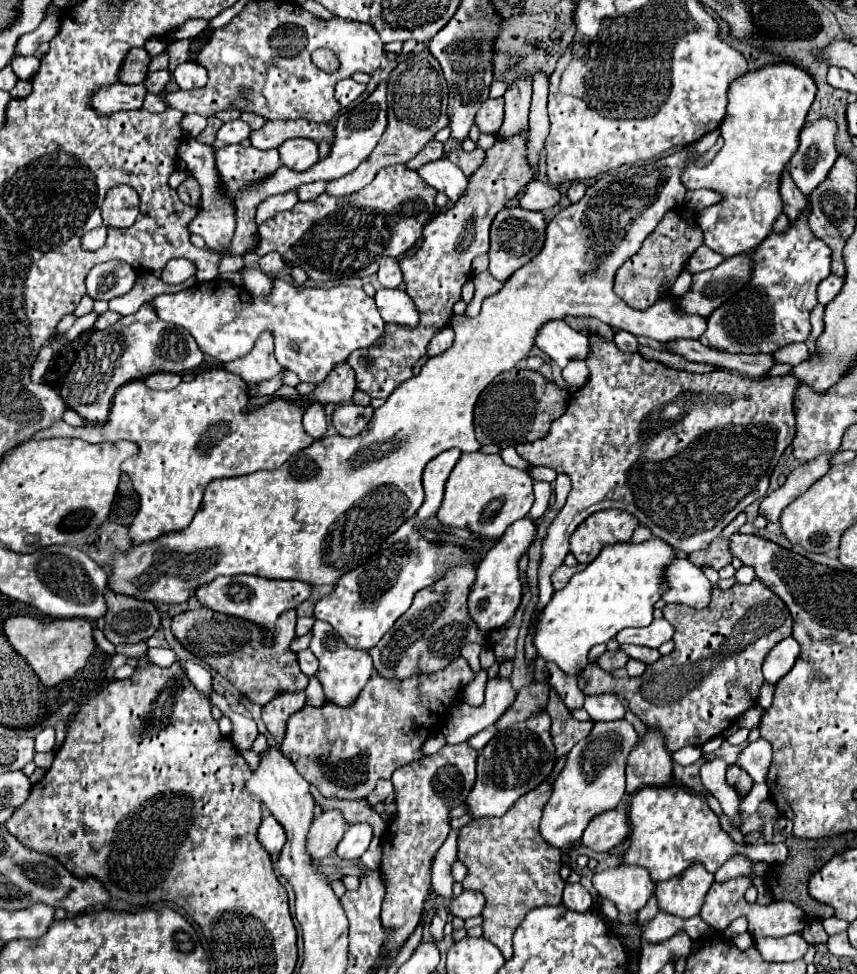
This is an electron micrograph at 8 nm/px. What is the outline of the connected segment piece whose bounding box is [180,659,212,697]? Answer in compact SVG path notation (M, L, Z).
M180 659L180 665L182 665L184 671L188 673L190 681L192 681L196 687L200 687L200 691L204 693L204 697L210 697L210 693L212 693L212 675L210 675L202 665L198 665L198 663L194 663L194 661Z

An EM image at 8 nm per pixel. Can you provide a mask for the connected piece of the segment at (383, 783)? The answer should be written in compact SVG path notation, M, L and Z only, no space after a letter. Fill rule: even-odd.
M380 779L380 783L376 785L376 789L368 795L368 801L370 805L376 805L376 803L382 803L390 793L394 791L392 787L392 781L386 781L386 779Z

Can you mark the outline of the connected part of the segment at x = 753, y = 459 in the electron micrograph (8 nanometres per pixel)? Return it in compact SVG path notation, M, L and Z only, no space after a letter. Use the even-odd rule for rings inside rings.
M590 335L590 345L592 355L586 359L590 377L586 385L572 393L566 413L552 423L548 437L534 443L522 443L518 451L528 463L550 467L556 473L570 475L572 479L572 491L566 505L550 523L542 543L542 561L538 567L540 597L524 643L528 663L534 663L536 659L536 647L532 647L536 617L554 595L550 575L564 565L564 557L568 555L568 539L586 517L602 509L622 509L632 513L652 531L652 535L664 539L678 551L692 553L698 549L708 549L738 513L766 495L770 473L796 433L792 403L800 379L794 375L752 379L724 369L710 373L688 373L658 361L646 361L642 353L622 353L614 341L606 341L598 335ZM670 439L674 439L674 447L672 451L664 451Z

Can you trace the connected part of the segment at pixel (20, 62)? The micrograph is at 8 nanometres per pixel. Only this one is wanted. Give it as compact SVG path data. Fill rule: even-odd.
M34 55L16 57L16 59L12 59L10 65L12 65L12 69L14 69L18 79L32 79L32 75L36 75L36 71L40 67L40 59L36 59Z

